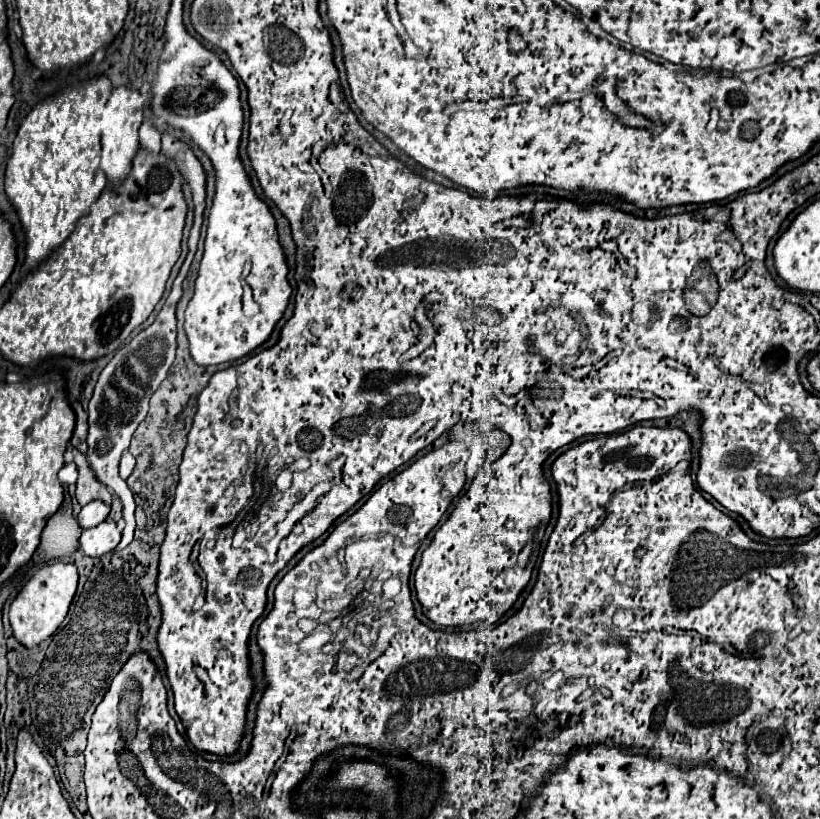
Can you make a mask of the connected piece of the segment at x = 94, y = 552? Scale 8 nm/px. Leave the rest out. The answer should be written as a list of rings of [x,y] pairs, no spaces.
[[[105,519],[97,527],[85,529],[79,537],[79,549],[87,557],[101,557],[105,553],[111,553],[119,545],[121,533],[117,531],[117,525],[111,519]]]

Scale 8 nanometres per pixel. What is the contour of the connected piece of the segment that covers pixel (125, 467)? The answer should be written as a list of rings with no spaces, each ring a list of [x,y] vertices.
[[[127,451],[127,453],[123,453],[123,457],[121,457],[121,465],[119,465],[119,471],[121,471],[121,477],[123,479],[127,479],[129,475],[131,475],[131,471],[135,469],[135,457]]]

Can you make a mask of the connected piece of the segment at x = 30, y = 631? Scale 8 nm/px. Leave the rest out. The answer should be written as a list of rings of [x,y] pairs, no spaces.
[[[55,563],[55,565],[41,567],[11,603],[9,621],[11,621],[15,639],[21,645],[27,645],[29,649],[49,639],[59,629],[63,619],[67,617],[75,591],[77,591],[77,567],[75,565]]]

